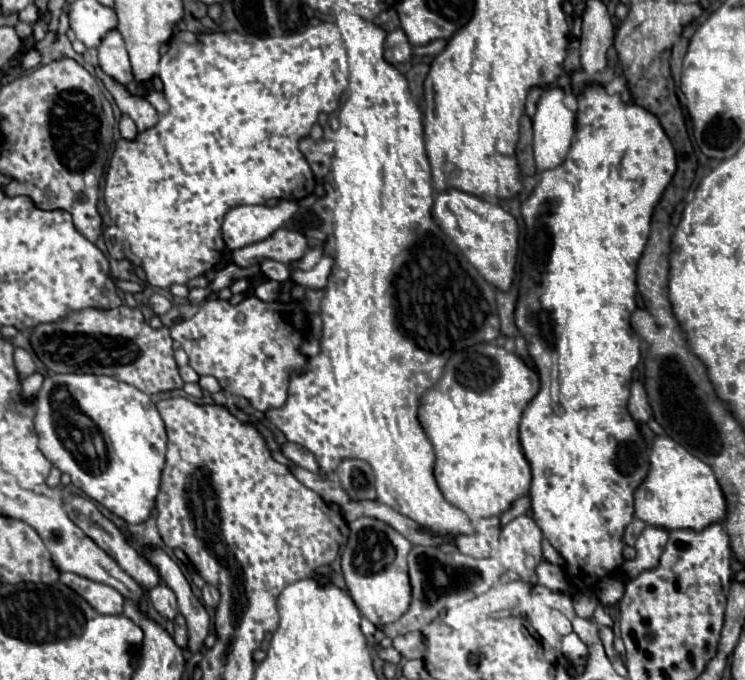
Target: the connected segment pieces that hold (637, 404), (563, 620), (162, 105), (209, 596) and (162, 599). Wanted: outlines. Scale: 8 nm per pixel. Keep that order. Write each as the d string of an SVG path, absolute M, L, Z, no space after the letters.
M632 382L632 388L630 388L630 400L628 400L628 410L630 414L634 416L634 420L638 422L646 422L650 416L652 416L652 410L650 410L650 404L646 400L646 390L640 382Z
M552 612L554 614L554 628L560 632L560 634L570 634L572 632L572 624L570 624L570 620L564 616L564 614L560 614L560 612Z
M150 92L148 96L146 96L146 100L158 110L158 114L166 114L168 112L168 104L166 104L166 98L164 98L164 94L160 94L160 92Z
M206 584L206 586L202 588L202 600L204 600L206 606L216 608L216 604L218 604L218 600L220 600L220 594L218 594L218 590L216 590L214 586Z
M160 582L160 584L154 586L154 588L150 588L148 596L150 596L152 606L154 606L164 618L174 620L174 616L176 616L176 612L178 612L176 596L174 596L174 592L172 592L164 582Z

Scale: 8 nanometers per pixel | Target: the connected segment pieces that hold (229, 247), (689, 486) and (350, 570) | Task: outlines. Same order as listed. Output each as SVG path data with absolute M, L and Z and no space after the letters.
M282 200L276 206L236 206L230 208L222 222L222 238L226 252L244 248L266 236L274 234L278 228L286 226L296 214L298 204Z
M656 436L648 456L650 468L646 480L634 492L634 514L650 526L664 526L668 530L690 528L702 530L712 522L724 520L726 502L716 476L708 464L692 456L684 446L668 436Z
M362 516L348 526L350 536L342 552L342 574L346 588L360 614L368 618L374 626L386 626L390 622L396 622L408 610L412 600L410 580L406 576L406 556L412 544L392 526L376 518Z

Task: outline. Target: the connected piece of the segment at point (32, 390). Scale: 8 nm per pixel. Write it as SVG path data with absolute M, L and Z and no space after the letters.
M32 374L32 376L28 376L24 382L22 382L22 396L28 400L28 402L32 402L34 398L36 398L36 394L38 394L38 388L42 386L42 376L40 374Z

